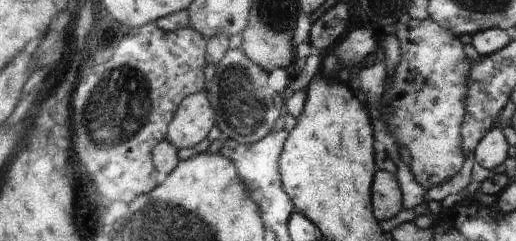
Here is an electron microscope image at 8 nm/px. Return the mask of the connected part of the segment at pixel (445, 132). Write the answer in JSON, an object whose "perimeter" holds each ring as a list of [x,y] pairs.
{"perimeter":[[[431,17],[427,21],[411,19],[409,25],[401,27],[397,31],[403,47],[401,63],[397,65],[395,73],[389,77],[387,89],[379,97],[379,121],[385,125],[387,135],[395,139],[397,149],[405,147],[411,155],[411,171],[415,173],[417,181],[425,185],[427,189],[439,187],[445,179],[451,175],[457,175],[463,161],[463,137],[461,137],[461,125],[465,117],[465,103],[467,103],[467,89],[469,89],[469,71],[473,61],[465,57],[463,43],[459,43],[459,37],[451,35],[443,27],[439,27],[437,21]]]}

